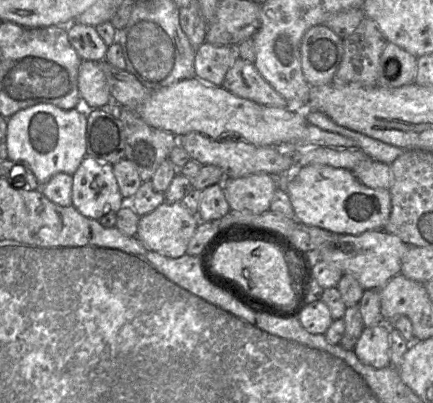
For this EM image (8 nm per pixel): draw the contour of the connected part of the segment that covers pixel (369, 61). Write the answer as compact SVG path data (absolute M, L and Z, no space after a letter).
M364 17L356 30L343 39L343 57L335 82L376 86L380 56L387 43L377 24Z

